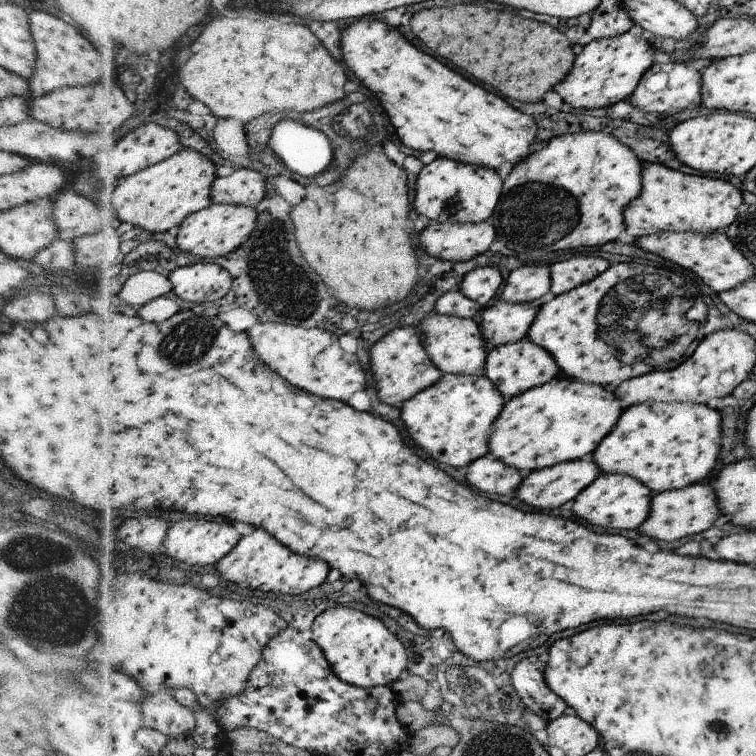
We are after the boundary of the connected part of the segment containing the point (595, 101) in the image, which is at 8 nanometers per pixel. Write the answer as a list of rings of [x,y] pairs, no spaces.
[[[630,33],[609,39],[598,39],[589,42],[584,46],[582,53],[579,54],[570,69],[570,72],[560,83],[554,85],[553,90],[558,92],[564,102],[568,102],[574,108],[604,108],[616,104],[616,102],[626,101],[641,82],[641,78],[652,68],[655,62],[656,50],[648,44],[644,38],[634,37]]]

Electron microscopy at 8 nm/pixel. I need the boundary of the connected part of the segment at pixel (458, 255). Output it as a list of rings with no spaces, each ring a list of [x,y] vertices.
[[[488,221],[479,223],[430,222],[418,236],[426,254],[450,262],[466,262],[489,250],[496,228]]]

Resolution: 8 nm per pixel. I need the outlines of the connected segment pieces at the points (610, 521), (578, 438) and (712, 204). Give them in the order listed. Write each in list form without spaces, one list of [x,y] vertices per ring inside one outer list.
[[[601,473],[592,485],[578,493],[573,512],[592,526],[602,526],[608,530],[636,530],[649,516],[653,495],[654,492],[638,479]]]
[[[561,375],[505,402],[500,416],[493,422],[489,452],[524,474],[577,461],[593,454],[620,420],[622,409],[606,388]]]
[[[641,164],[641,193],[630,201],[626,207],[626,228],[618,235],[620,242],[637,241],[638,237],[645,237],[656,233],[698,231],[699,234],[708,235],[712,232],[720,233],[732,222],[737,220],[738,207],[743,202],[743,196],[733,184],[715,176],[700,176],[700,172],[682,172],[679,168],[671,169],[664,164]]]

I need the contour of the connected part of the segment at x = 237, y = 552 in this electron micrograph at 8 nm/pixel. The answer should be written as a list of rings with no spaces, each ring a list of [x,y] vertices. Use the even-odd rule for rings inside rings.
[[[255,530],[254,534],[243,538],[241,544],[217,564],[217,568],[230,582],[249,584],[252,589],[264,592],[290,595],[306,594],[321,587],[327,582],[333,569],[325,560],[314,560],[294,552],[266,530]]]

